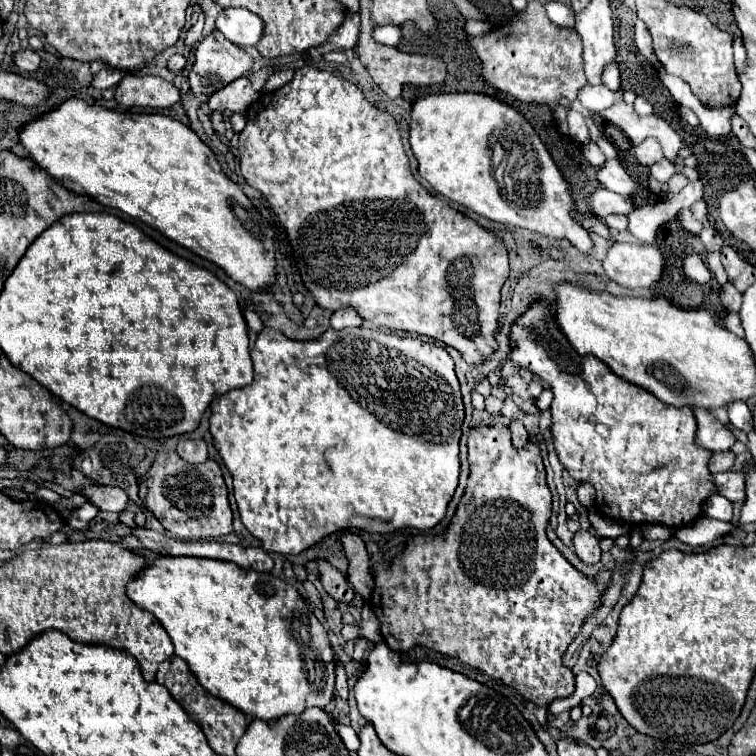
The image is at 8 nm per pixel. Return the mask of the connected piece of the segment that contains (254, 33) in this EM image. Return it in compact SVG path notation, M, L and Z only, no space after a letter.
M223 9L215 27L239 47L255 47L263 35L263 21L245 9Z

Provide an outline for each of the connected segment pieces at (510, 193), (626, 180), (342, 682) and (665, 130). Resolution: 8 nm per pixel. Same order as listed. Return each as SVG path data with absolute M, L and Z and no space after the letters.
M431 93L413 103L409 121L409 143L419 163L419 175L447 199L473 209L475 213L503 225L515 225L549 237L563 237L581 253L591 253L589 233L571 217L573 197L555 167L549 151L541 143L531 123L511 105L483 93Z
M607 159L603 167L597 171L597 181L605 189L621 195L633 195L637 189L637 181L627 175L619 159Z
M337 661L335 673L337 673L337 693L341 693L345 699L349 693L349 685L347 685L347 675L345 675L345 665L341 661Z
M619 101L615 105L611 105L609 109L599 113L607 123L617 125L621 131L627 133L627 137L633 141L633 145L641 143L645 137L657 137L663 147L665 153L677 153L683 147L683 139L679 137L677 131L673 131L673 127L669 123L665 123L661 117L657 115L637 115L633 111L633 105L627 105L625 101Z

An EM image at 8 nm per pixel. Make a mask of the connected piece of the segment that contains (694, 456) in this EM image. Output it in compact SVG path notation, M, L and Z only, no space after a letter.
M549 303L533 305L511 331L511 341L515 347L509 359L517 367L527 367L541 381L553 389L553 439L559 461L565 465L569 475L577 481L587 481L595 487L601 479L601 497L597 491L595 511L617 523L661 523L671 529L679 529L701 515L701 505L709 495L719 493L707 463L711 451L697 447L695 431L697 421L689 407L669 407L653 397L649 391L631 385L617 377L601 359L581 357L567 343L565 335L557 329Z

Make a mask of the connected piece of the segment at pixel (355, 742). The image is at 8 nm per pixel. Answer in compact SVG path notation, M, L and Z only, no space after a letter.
M333 719L333 723L335 723L335 727L339 729L337 733L341 735L341 739L343 739L343 743L345 743L347 751L349 751L349 753L355 753L355 751L359 749L359 737L357 737L357 733L355 733L351 727L347 727L347 725L339 723L337 719Z

